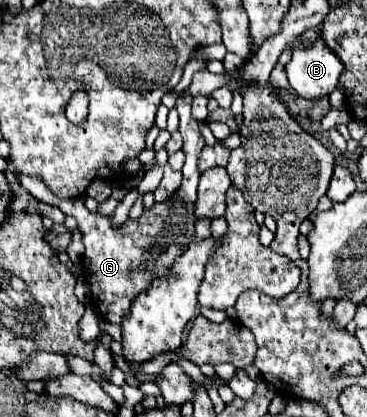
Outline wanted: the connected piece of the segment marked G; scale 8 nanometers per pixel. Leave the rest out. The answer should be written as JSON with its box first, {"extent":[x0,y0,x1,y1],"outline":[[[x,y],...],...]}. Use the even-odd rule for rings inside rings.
{"extent":[19,92,205,324],"outline":[[[185,92],[183,98],[177,100],[175,108],[181,118],[179,132],[183,136],[183,152],[185,152],[185,166],[181,170],[183,184],[181,184],[179,192],[175,192],[175,196],[171,200],[167,200],[167,204],[155,204],[153,208],[145,210],[137,222],[127,220],[123,228],[113,230],[111,218],[105,218],[97,212],[95,214],[89,212],[81,198],[79,200],[63,200],[63,198],[55,196],[43,184],[43,180],[31,178],[31,176],[19,178],[21,186],[31,196],[41,200],[43,204],[59,208],[63,214],[73,216],[77,220],[77,228],[79,228],[79,232],[83,236],[83,244],[85,244],[83,276],[85,276],[87,284],[91,286],[91,298],[93,298],[95,308],[99,310],[101,318],[105,318],[107,322],[121,324],[123,314],[127,314],[131,300],[135,300],[135,296],[139,292],[143,292],[143,288],[147,288],[147,284],[151,284],[151,276],[155,276],[155,272],[163,272],[163,268],[167,268],[167,264],[171,264],[171,260],[175,260],[175,256],[179,256],[179,252],[185,252],[185,248],[193,240],[193,232],[195,232],[193,210],[195,210],[197,182],[199,182],[197,160],[201,156],[205,142],[199,132],[199,122],[191,116],[191,94],[189,92]]]}

